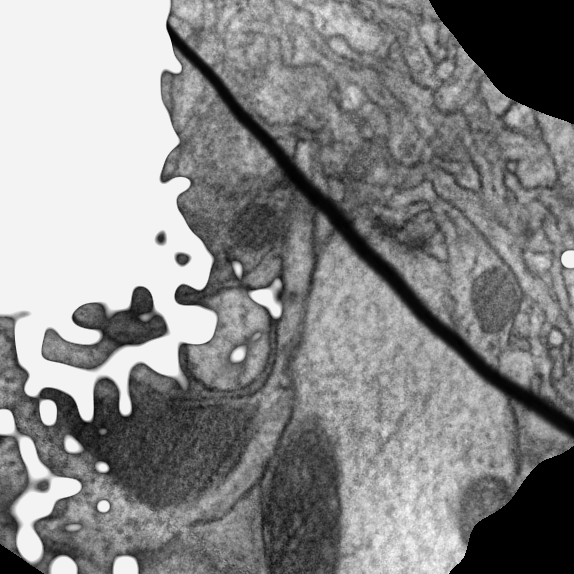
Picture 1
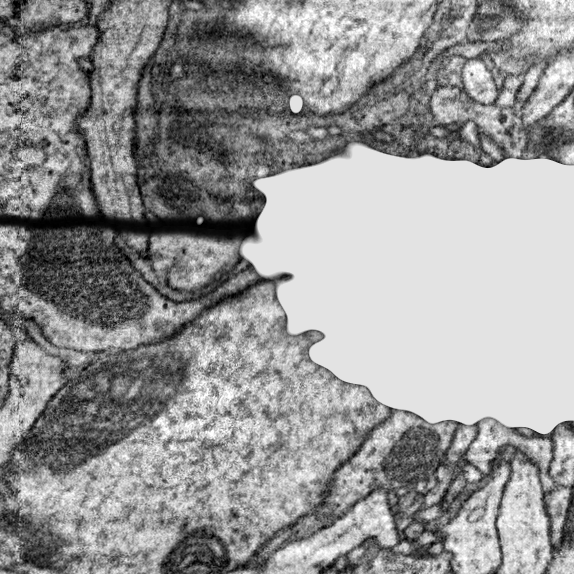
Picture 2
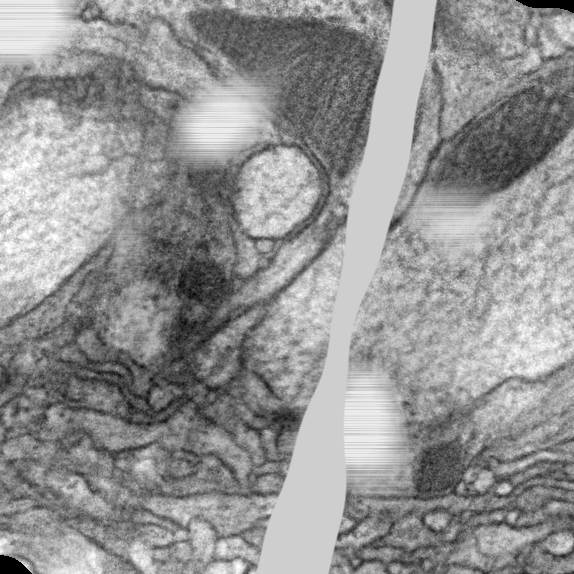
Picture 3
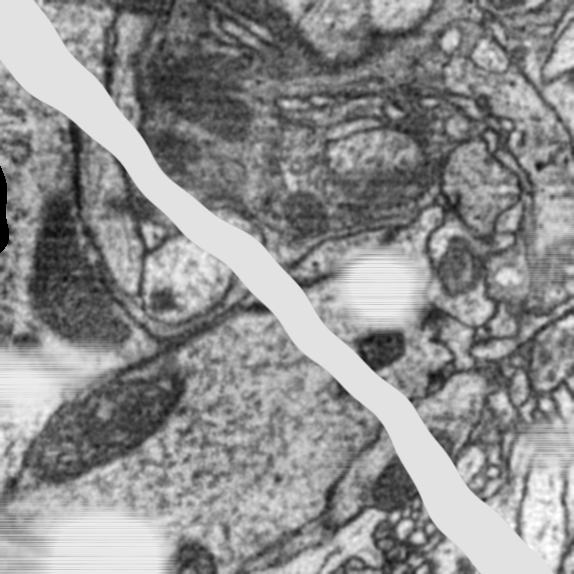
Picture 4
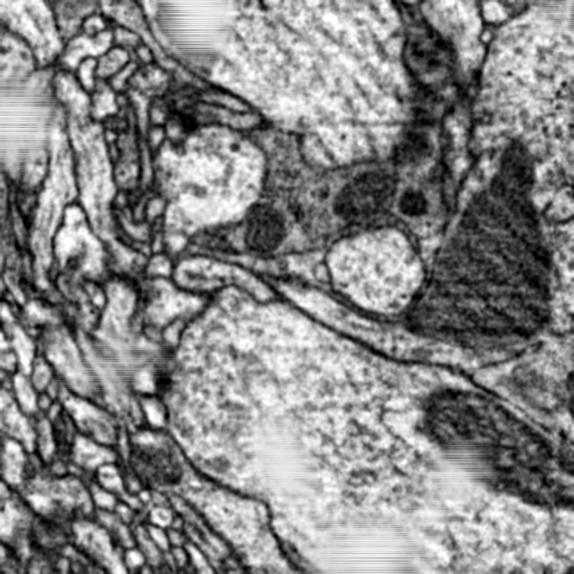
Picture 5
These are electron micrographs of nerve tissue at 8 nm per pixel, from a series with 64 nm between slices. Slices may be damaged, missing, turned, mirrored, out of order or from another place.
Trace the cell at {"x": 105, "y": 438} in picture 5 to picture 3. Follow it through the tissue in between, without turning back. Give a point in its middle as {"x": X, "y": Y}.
{"x": 364, "y": 534}

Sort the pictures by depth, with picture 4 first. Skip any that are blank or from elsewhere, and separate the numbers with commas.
4, 2, 1, 3, 5

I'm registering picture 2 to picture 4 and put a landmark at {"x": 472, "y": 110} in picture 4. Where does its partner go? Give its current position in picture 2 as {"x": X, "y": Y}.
{"x": 461, "y": 144}

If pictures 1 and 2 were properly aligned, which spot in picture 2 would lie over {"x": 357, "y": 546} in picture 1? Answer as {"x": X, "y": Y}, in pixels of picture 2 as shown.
{"x": 102, "y": 477}

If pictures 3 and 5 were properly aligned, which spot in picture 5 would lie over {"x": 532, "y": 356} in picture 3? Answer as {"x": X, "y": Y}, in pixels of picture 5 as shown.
{"x": 293, "y": 518}

